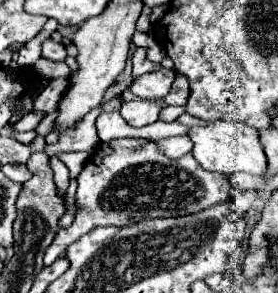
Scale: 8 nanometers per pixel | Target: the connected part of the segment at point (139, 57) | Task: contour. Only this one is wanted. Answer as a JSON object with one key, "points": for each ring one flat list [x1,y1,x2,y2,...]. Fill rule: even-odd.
{"points":[[136,47,134,55,132,55,132,65,134,65,132,75,134,75,134,77,138,77,138,75,144,75,144,73,148,73,148,71,156,71,156,69,158,69,158,65,156,65,156,63,148,61,146,51,148,51,146,47]]}

